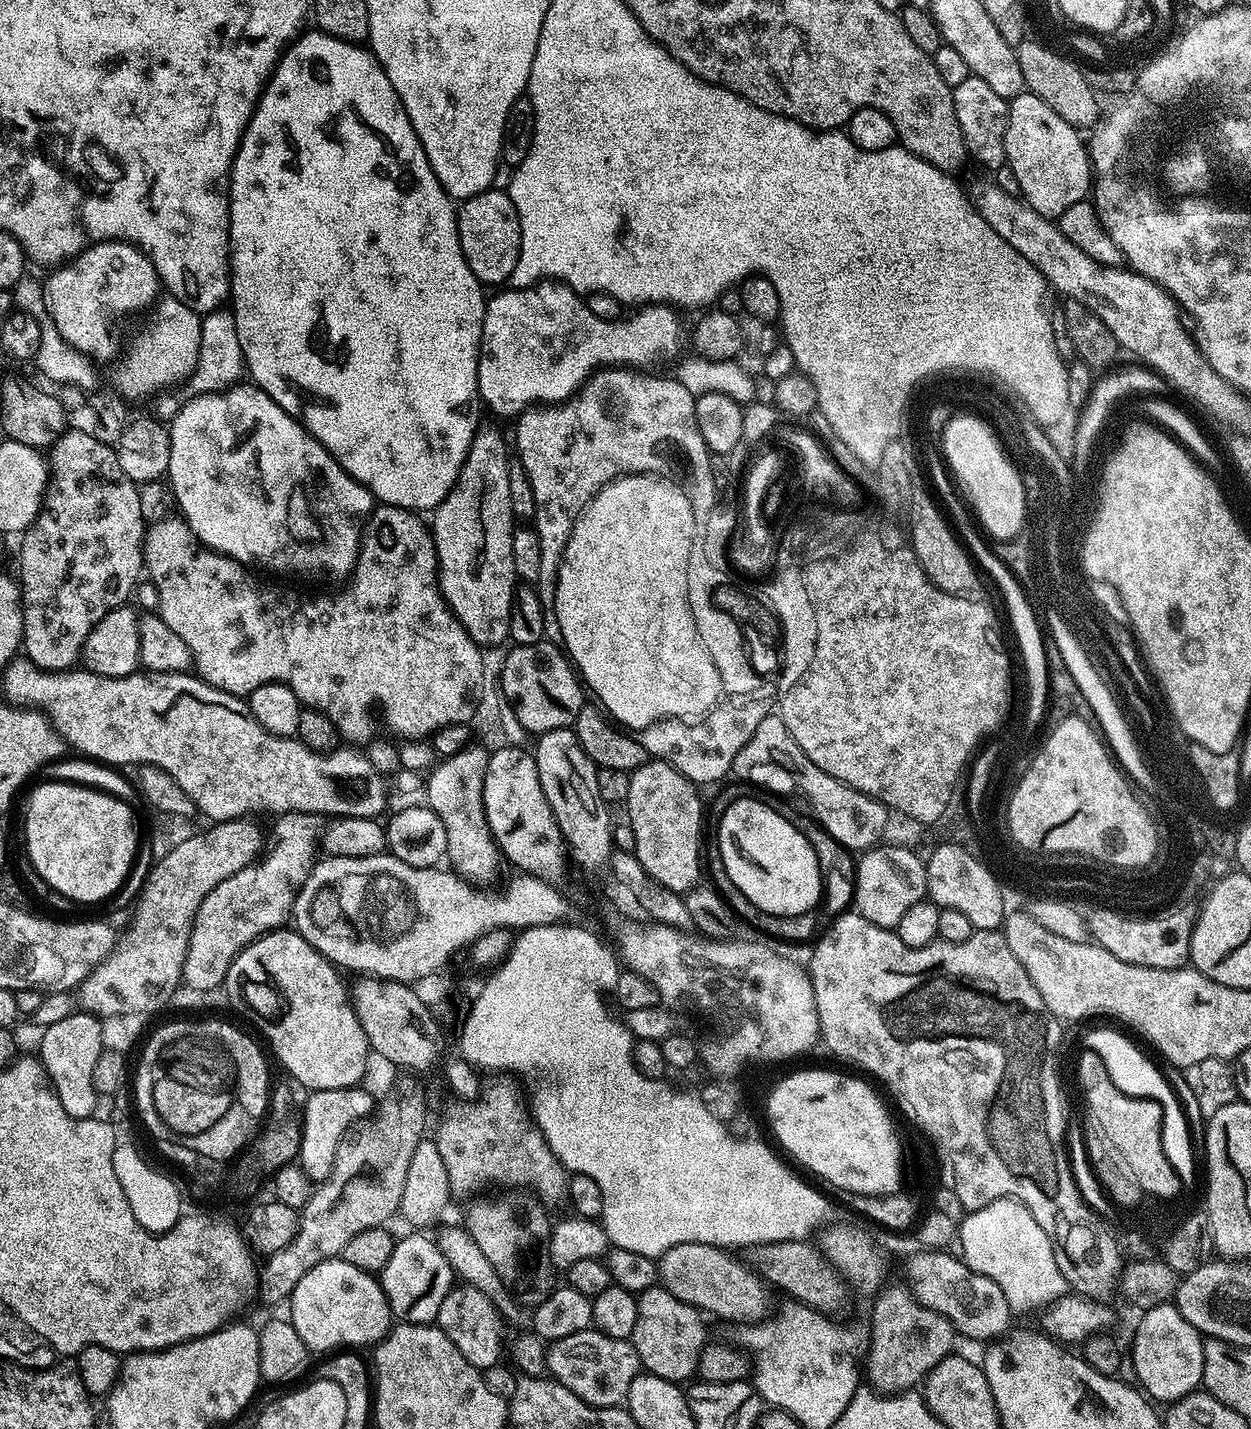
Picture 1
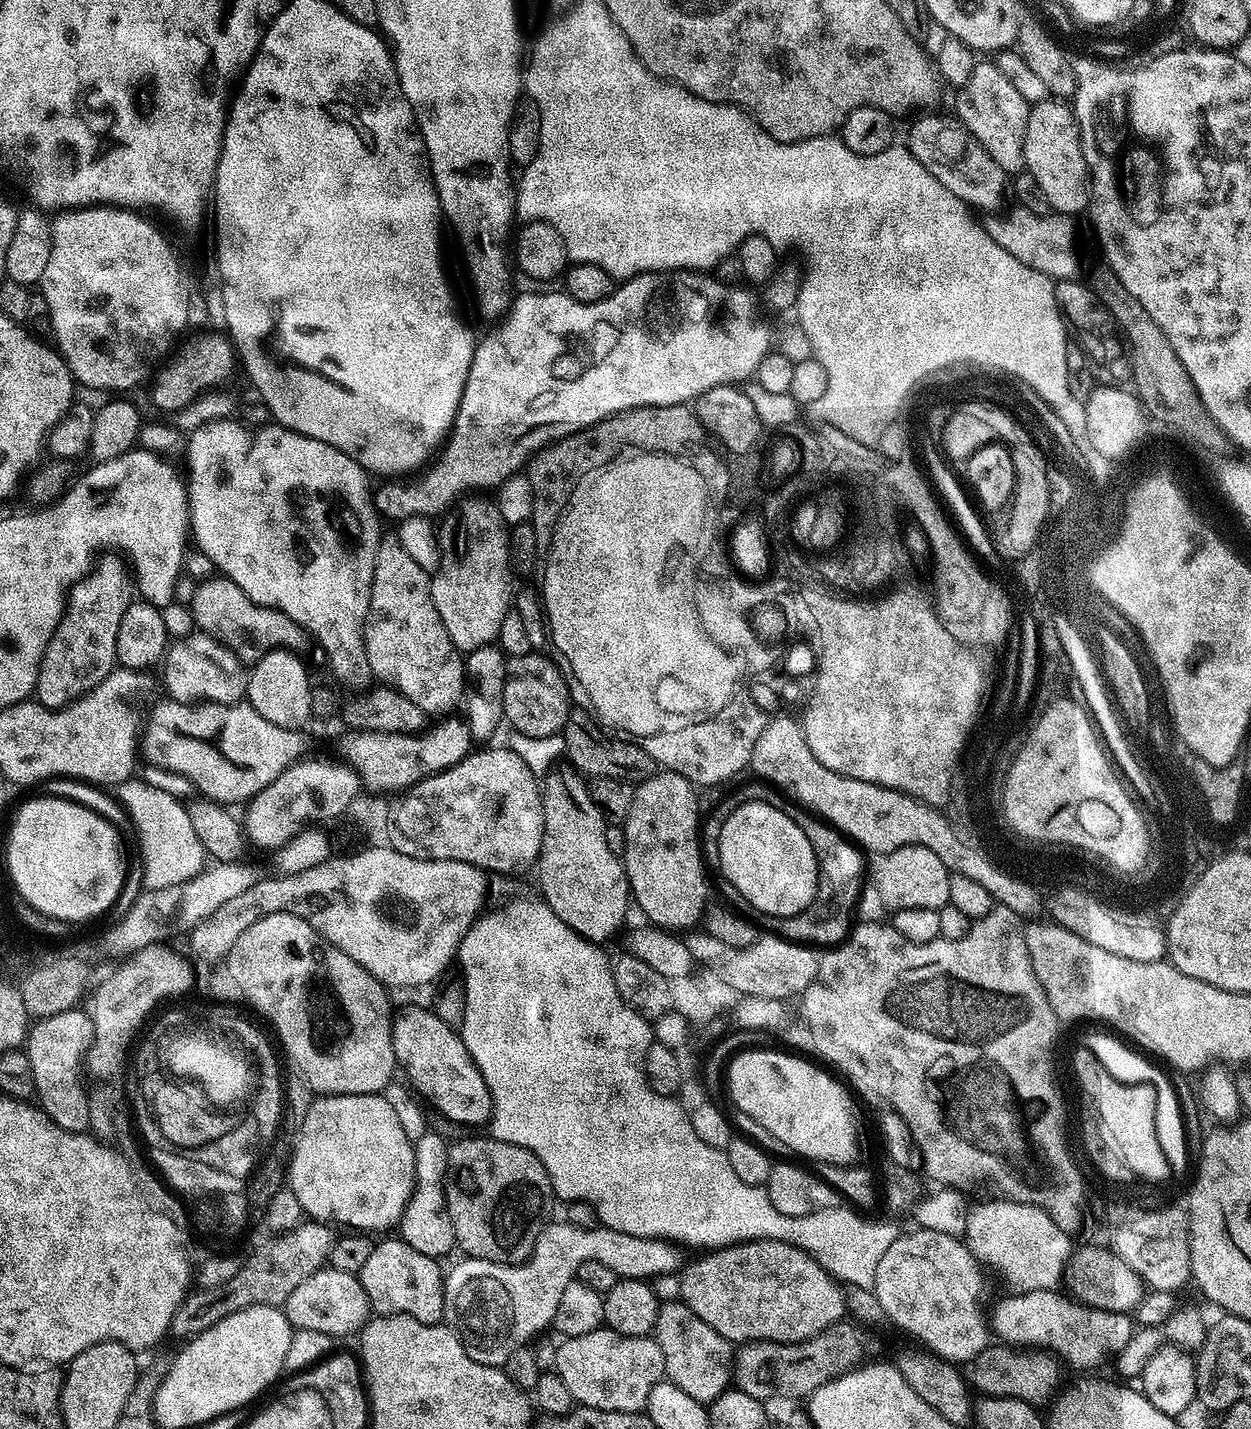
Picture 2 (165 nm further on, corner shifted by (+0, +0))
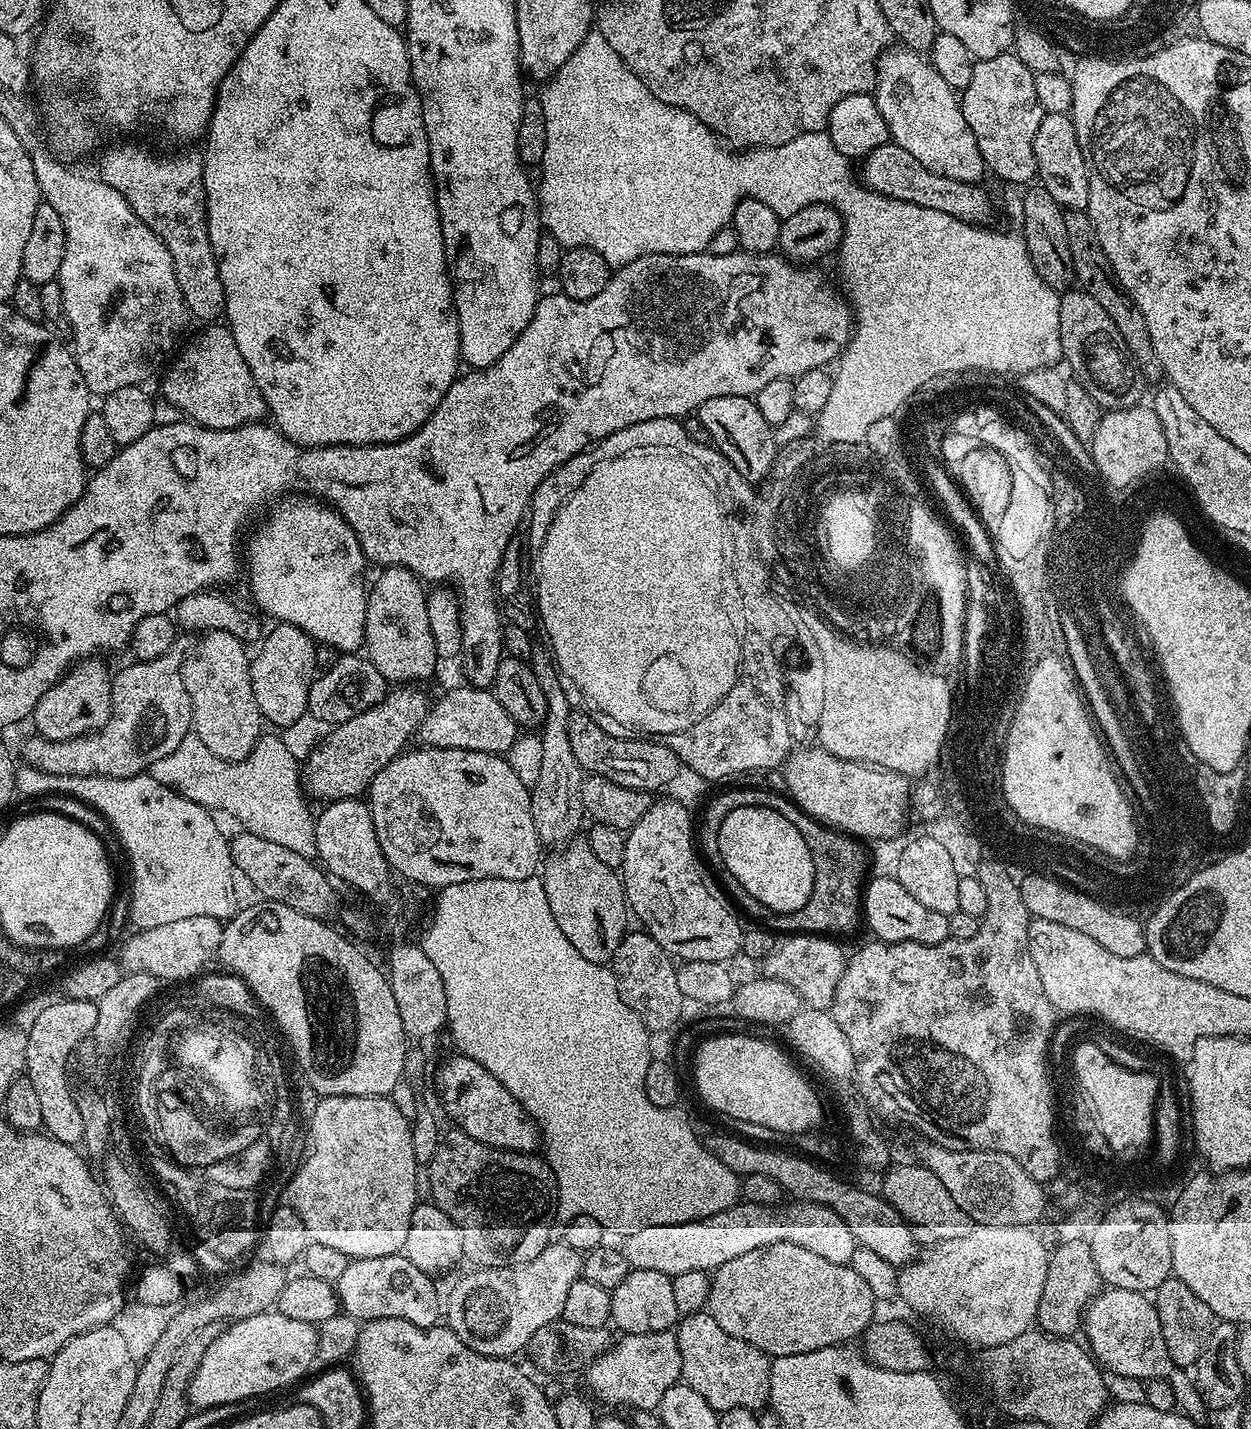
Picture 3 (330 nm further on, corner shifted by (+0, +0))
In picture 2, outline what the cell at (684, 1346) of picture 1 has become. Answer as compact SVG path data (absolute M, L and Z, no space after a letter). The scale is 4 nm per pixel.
M664 1302L658 1310L658 1318L654 1329L654 1338L658 1342L658 1350L662 1350L662 1362L664 1363L664 1375L678 1390L690 1394L699 1404L711 1405L712 1401L729 1391L732 1380L732 1362L734 1359L733 1345L714 1326L706 1326L694 1310L690 1310L683 1302Z

